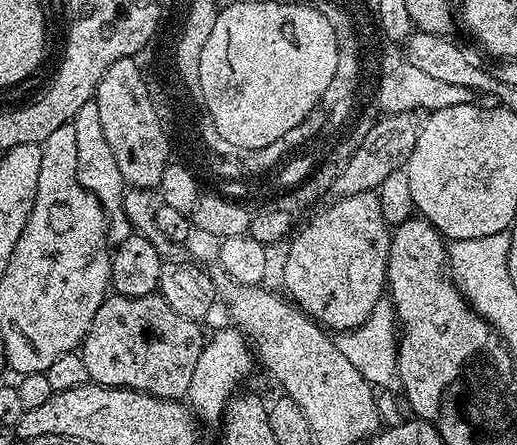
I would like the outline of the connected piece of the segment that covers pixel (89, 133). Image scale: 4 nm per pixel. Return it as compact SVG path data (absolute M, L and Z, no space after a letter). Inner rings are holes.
M94 99L85 101L81 109L77 109L75 124L75 162L77 177L86 191L93 193L102 205L107 218L107 242L117 245L133 234L131 222L127 219L123 197L125 184L121 177L121 169L117 169L117 161L113 158L113 149L109 149L109 141L105 141L105 133L101 129L101 113L97 110Z

